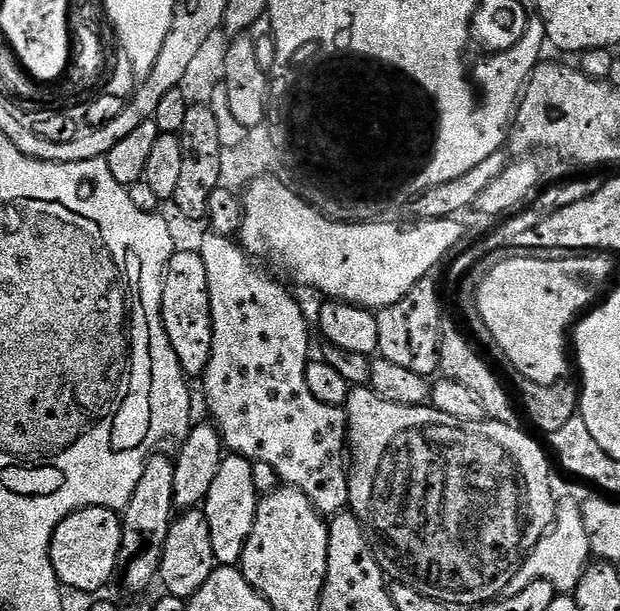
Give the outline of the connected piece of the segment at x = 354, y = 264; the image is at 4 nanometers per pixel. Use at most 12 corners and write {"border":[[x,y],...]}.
{"border":[[253,178],[238,241],[379,312],[464,238],[456,218],[338,222]]}

